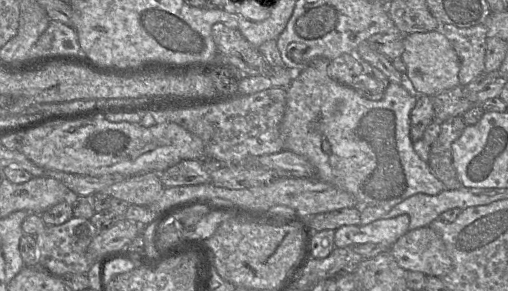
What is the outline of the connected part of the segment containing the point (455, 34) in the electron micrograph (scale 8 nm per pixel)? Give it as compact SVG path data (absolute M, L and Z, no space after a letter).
M439 23L437 30L453 46L460 61L460 85L466 86L485 71L487 27L485 24L460 28Z

